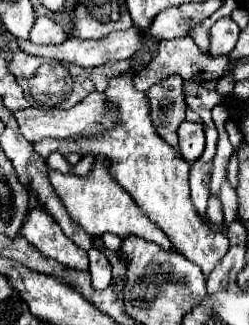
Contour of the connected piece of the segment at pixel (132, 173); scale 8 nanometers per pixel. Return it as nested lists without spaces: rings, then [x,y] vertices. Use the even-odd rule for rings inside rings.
[[[117,77],[117,81],[113,81],[113,85],[109,85],[105,93],[113,103],[119,105],[119,117],[123,119],[121,125],[113,127],[109,133],[85,137],[85,141],[45,139],[35,143],[35,151],[41,157],[49,157],[49,153],[53,151],[59,151],[63,155],[77,153],[81,157],[105,157],[111,163],[107,167],[109,175],[133,197],[139,209],[163,229],[173,247],[189,261],[199,265],[203,275],[209,275],[225,257],[229,249],[229,239],[227,235],[217,235],[201,225],[201,217],[193,209],[189,197],[189,163],[183,161],[173,147],[165,145],[161,137],[157,137],[157,131],[153,129],[149,117],[149,101],[145,101],[145,93],[133,91],[133,85],[129,85],[129,77]]]

